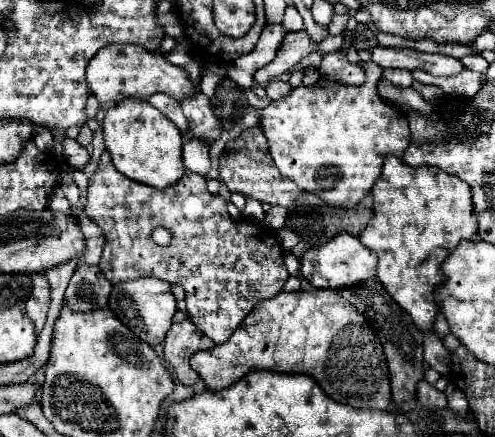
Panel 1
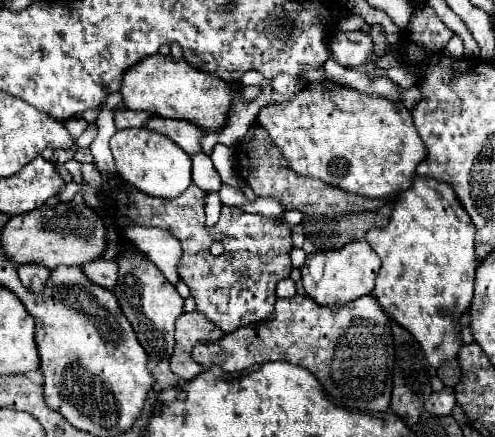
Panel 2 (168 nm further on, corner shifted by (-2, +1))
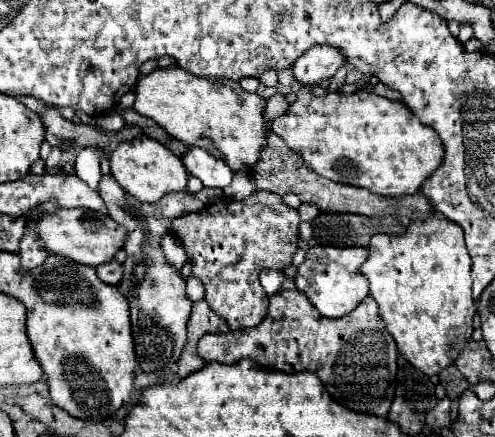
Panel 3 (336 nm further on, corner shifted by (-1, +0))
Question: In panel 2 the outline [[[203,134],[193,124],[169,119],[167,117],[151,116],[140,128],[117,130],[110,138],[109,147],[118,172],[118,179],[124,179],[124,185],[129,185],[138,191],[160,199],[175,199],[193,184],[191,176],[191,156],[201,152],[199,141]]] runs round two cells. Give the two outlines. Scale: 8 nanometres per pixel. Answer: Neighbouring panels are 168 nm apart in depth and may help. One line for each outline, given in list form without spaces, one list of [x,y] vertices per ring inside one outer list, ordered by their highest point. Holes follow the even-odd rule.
[[[151,116],[143,127],[149,131],[157,131],[168,137],[168,139],[174,141],[188,155],[192,156],[201,152],[199,141],[203,137],[203,134],[187,121]]]
[[[144,127],[117,130],[110,138],[109,147],[114,156],[118,179],[124,179],[124,185],[129,185],[145,195],[175,199],[193,184],[191,155],[157,131],[149,131]]]

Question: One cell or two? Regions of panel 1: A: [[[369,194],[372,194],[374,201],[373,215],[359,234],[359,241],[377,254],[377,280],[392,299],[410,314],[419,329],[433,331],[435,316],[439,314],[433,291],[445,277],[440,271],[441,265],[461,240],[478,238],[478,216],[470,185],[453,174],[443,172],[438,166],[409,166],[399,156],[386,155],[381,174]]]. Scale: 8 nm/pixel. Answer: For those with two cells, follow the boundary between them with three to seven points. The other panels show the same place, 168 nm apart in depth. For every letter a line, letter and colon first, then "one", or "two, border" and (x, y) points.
A: one

